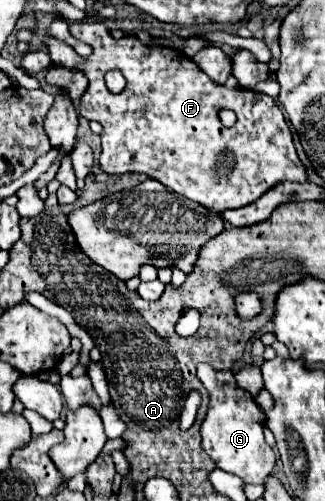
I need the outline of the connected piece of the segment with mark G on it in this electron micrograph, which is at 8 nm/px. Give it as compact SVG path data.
M199 363L197 377L209 391L209 411L201 425L205 453L219 469L241 477L245 483L263 483L275 467L275 453L263 439L265 413L249 393L237 389L231 371L217 371L207 363Z

